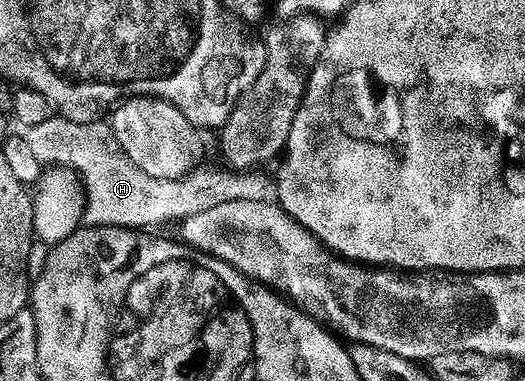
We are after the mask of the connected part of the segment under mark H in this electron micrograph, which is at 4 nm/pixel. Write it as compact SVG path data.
M51 117L43 121L42 124L34 125L27 128L26 138L30 145L34 157L38 157L38 161L42 165L57 165L60 167L71 167L80 177L80 182L84 184L84 223L94 227L130 227L133 229L156 229L159 223L166 223L170 219L183 221L192 214L202 213L203 210L210 209L210 205L222 205L222 201L266 201L267 203L276 202L276 181L271 174L263 175L260 169L233 169L231 166L224 167L207 167L201 165L195 168L189 175L184 175L181 179L155 179L146 173L142 173L142 169L138 169L138 165L134 165L134 161L130 161L130 157L126 157L126 153L118 145L118 141L114 137L111 126L107 122L93 121L90 123L75 123L69 119L61 119L59 117Z

